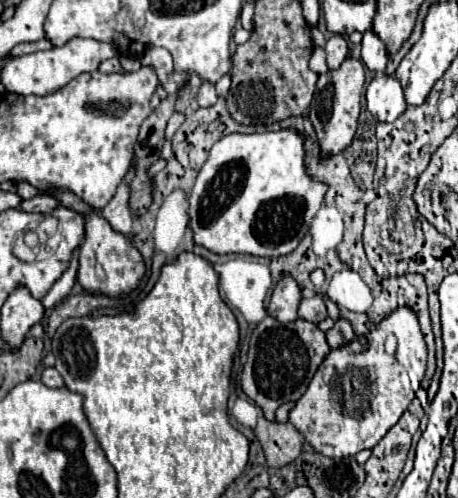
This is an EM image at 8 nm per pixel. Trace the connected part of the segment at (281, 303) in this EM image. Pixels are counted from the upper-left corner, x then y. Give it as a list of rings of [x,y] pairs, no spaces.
[[[283,275],[283,279],[273,289],[267,313],[275,317],[279,323],[291,323],[297,319],[299,301],[301,301],[299,285],[289,275]]]

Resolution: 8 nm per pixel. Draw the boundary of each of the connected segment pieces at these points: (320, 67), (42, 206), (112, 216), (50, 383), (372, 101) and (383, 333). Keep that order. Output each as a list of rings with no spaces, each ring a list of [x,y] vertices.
[[[315,47],[313,55],[311,55],[311,61],[309,61],[309,67],[311,71],[315,73],[327,73],[327,63],[325,63],[325,51],[321,47]]]
[[[41,193],[29,201],[23,201],[19,205],[21,211],[29,211],[29,213],[51,213],[53,209],[57,209],[61,203],[57,201],[57,197],[53,195],[47,195],[47,193]]]
[[[133,171],[127,173],[123,183],[117,187],[115,197],[109,201],[105,209],[101,209],[101,215],[111,223],[111,227],[123,235],[133,233],[133,213],[129,209],[129,181],[133,179]]]
[[[47,367],[47,369],[43,371],[43,383],[45,383],[47,387],[63,387],[63,385],[65,385],[65,383],[63,383],[63,377],[57,373],[55,367]]]
[[[387,73],[377,75],[369,83],[365,95],[367,95],[367,109],[379,121],[391,123],[407,109],[401,83]]]
[[[409,307],[395,309],[377,327],[371,327],[363,343],[363,351],[353,351],[351,345],[333,349],[317,369],[303,397],[289,413],[289,423],[293,423],[295,429],[305,437],[305,441],[325,457],[355,457],[363,449],[373,449],[413,401],[415,391],[411,379],[425,375],[427,347],[419,329],[419,321]]]

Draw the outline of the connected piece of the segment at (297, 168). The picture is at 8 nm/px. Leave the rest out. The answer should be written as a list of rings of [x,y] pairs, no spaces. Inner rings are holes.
[[[291,129],[253,135],[231,133],[219,139],[211,147],[209,159],[201,167],[189,197],[187,217],[195,245],[203,245],[205,249],[217,255],[247,253],[257,257],[273,257],[291,253],[299,245],[299,241],[307,235],[309,225],[315,213],[321,209],[323,197],[327,193],[325,183],[315,183],[305,173],[303,155],[305,155],[303,135]]]

